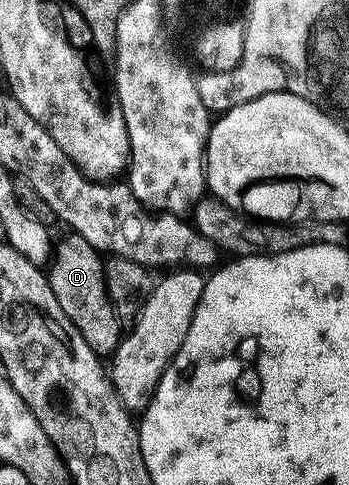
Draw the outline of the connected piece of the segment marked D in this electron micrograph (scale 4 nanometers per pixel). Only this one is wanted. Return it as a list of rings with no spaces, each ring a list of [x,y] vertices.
[[[71,232],[54,243],[53,257],[46,271],[49,284],[53,288],[53,296],[57,296],[57,304],[61,304],[61,312],[73,320],[77,332],[85,336],[85,344],[93,348],[93,352],[100,356],[114,355],[119,347],[119,340],[125,333],[124,323],[119,321],[111,298],[107,295],[107,275],[105,262],[100,251],[89,244],[77,233]]]

